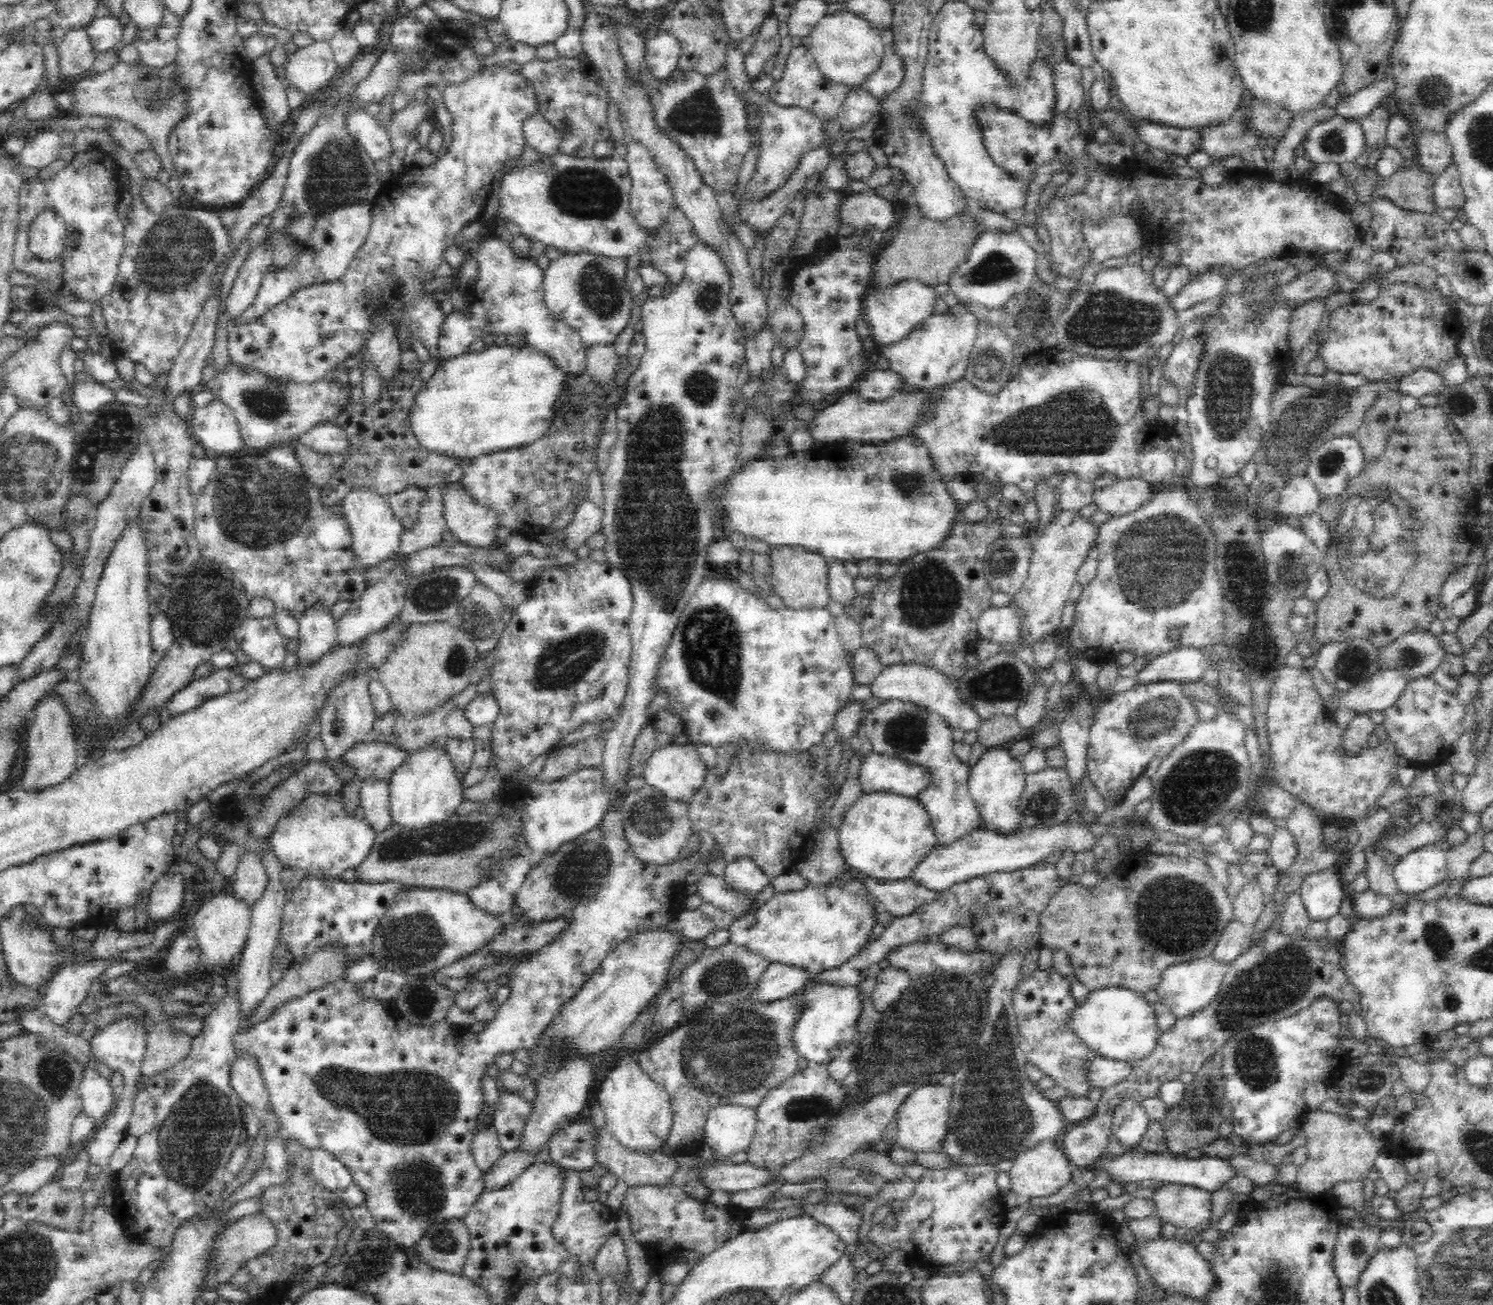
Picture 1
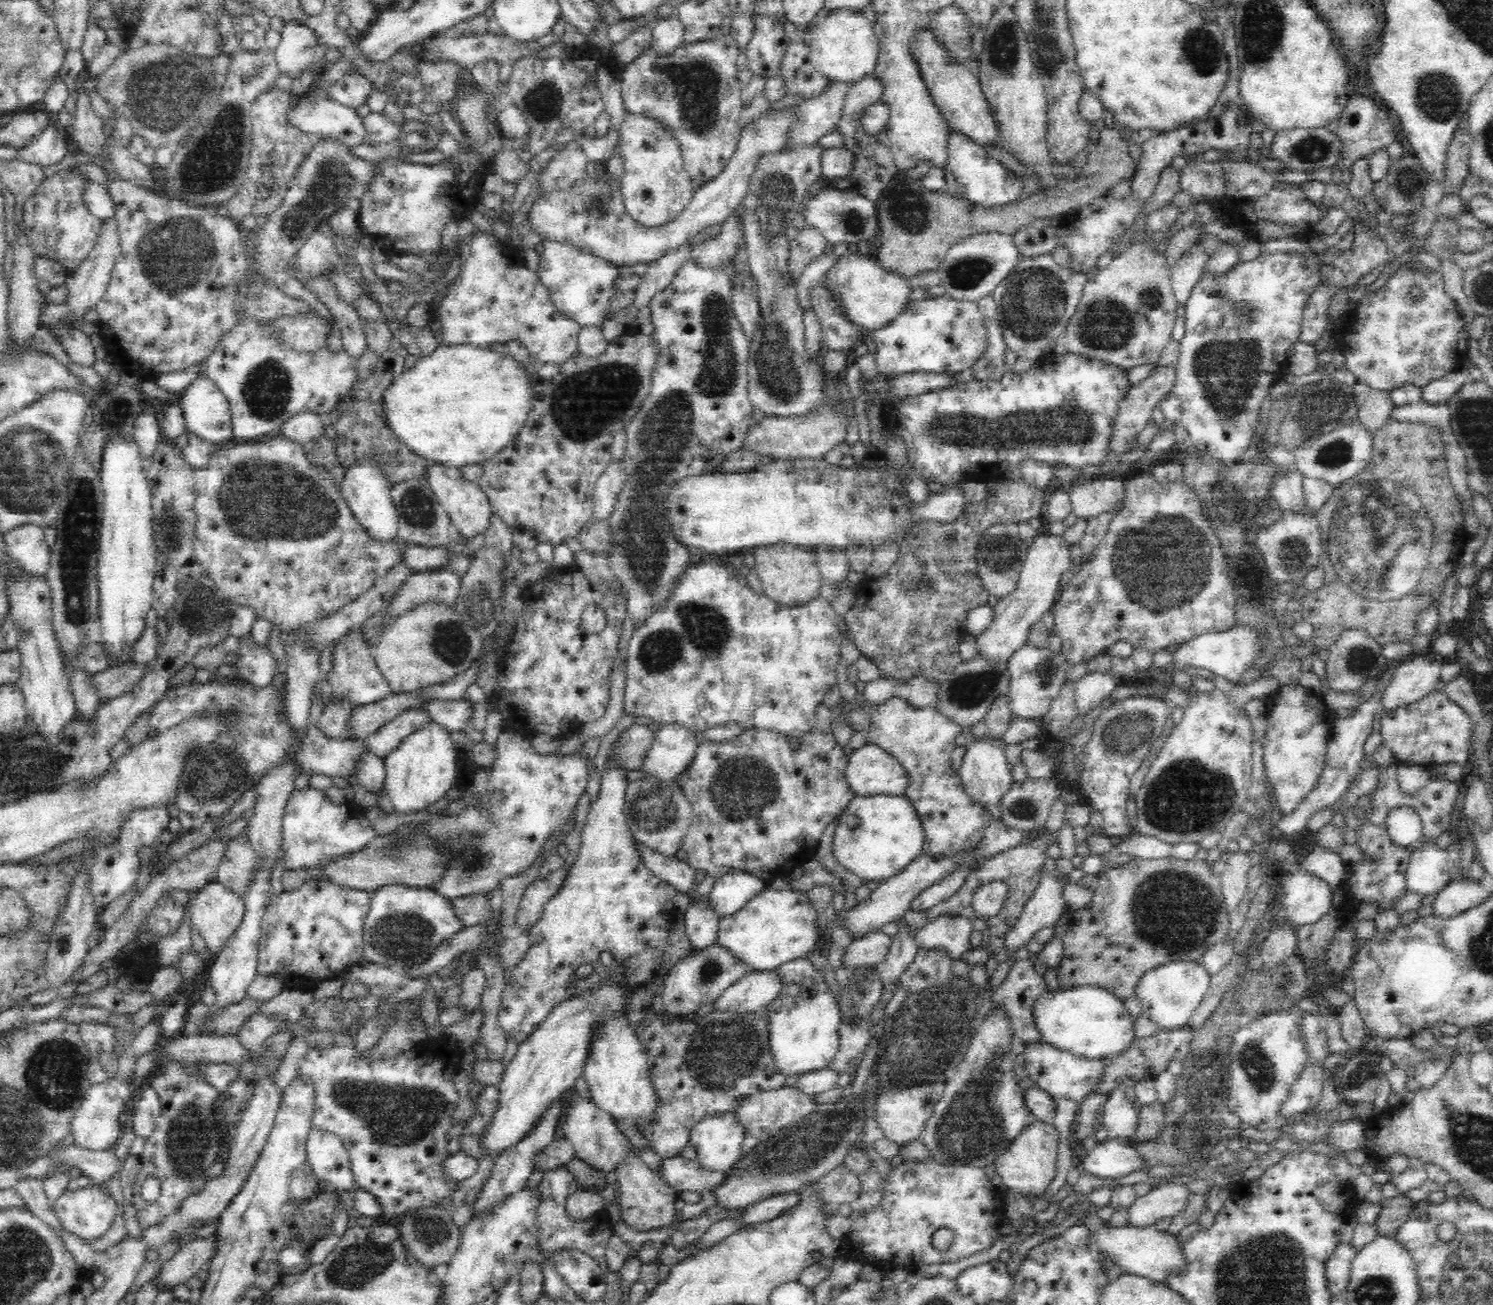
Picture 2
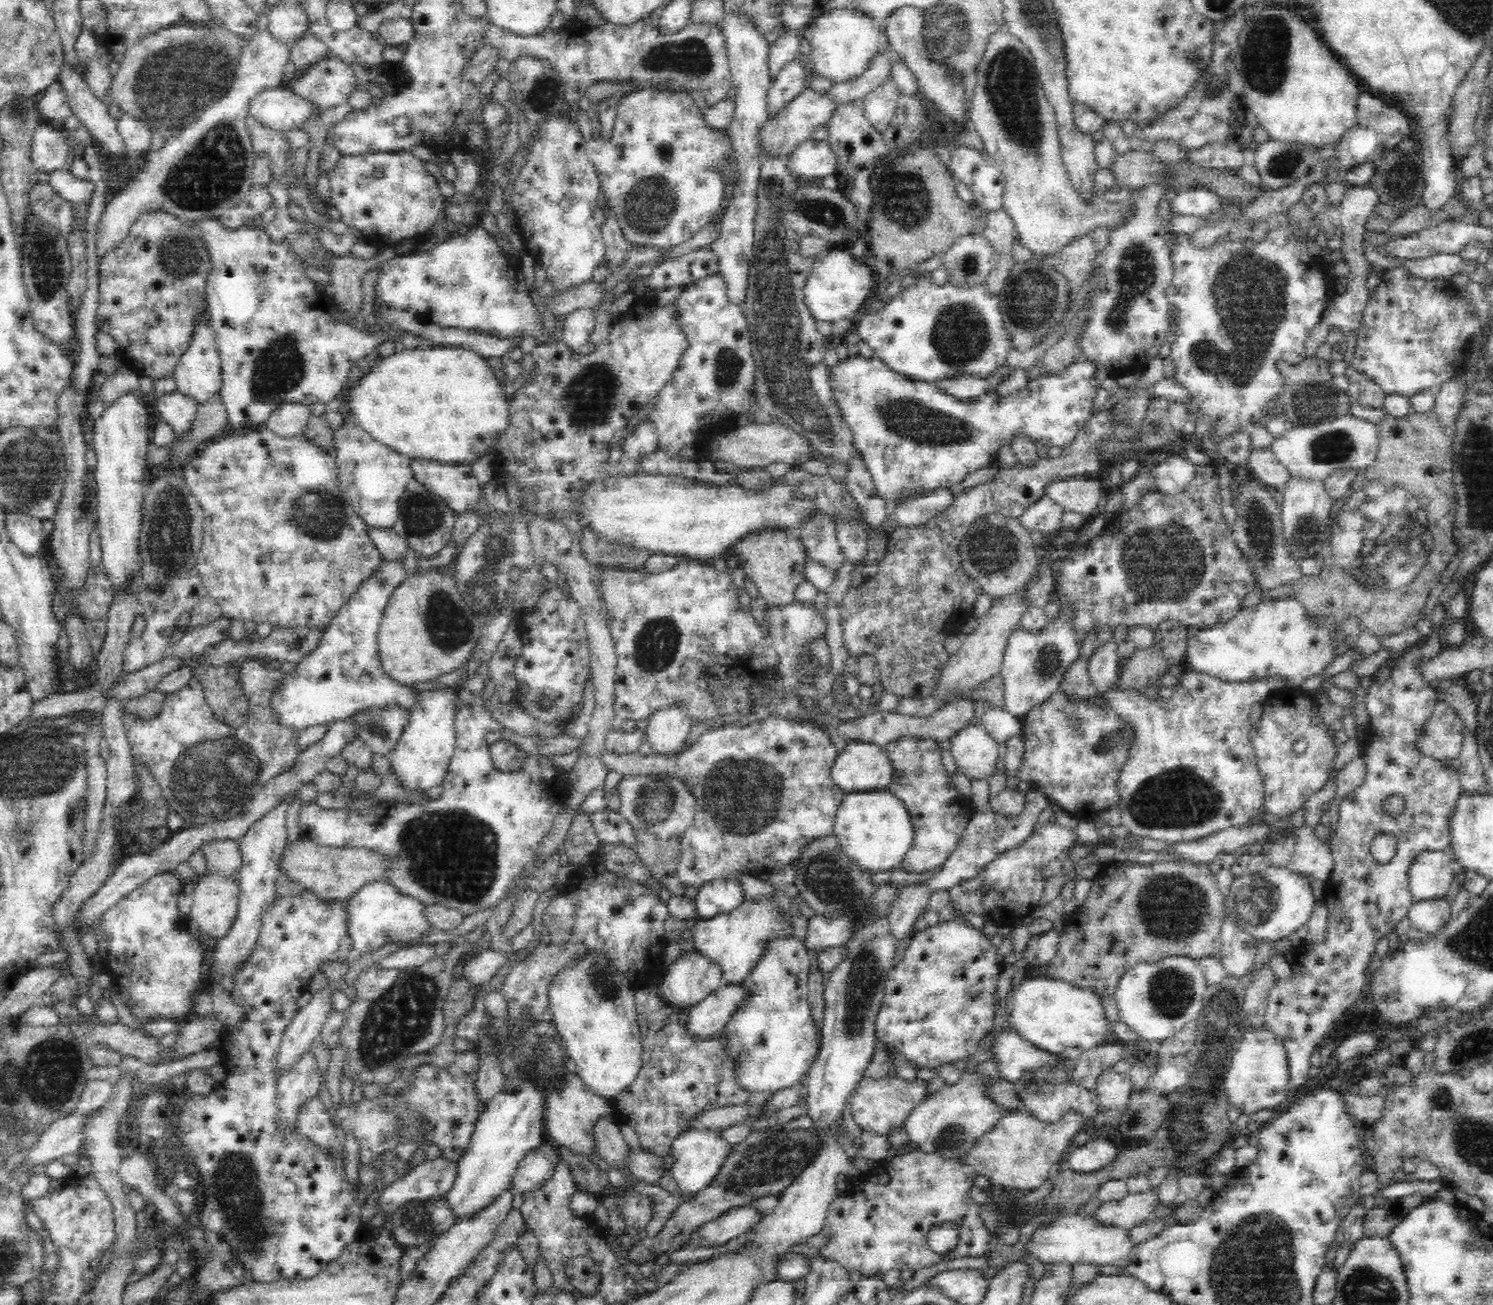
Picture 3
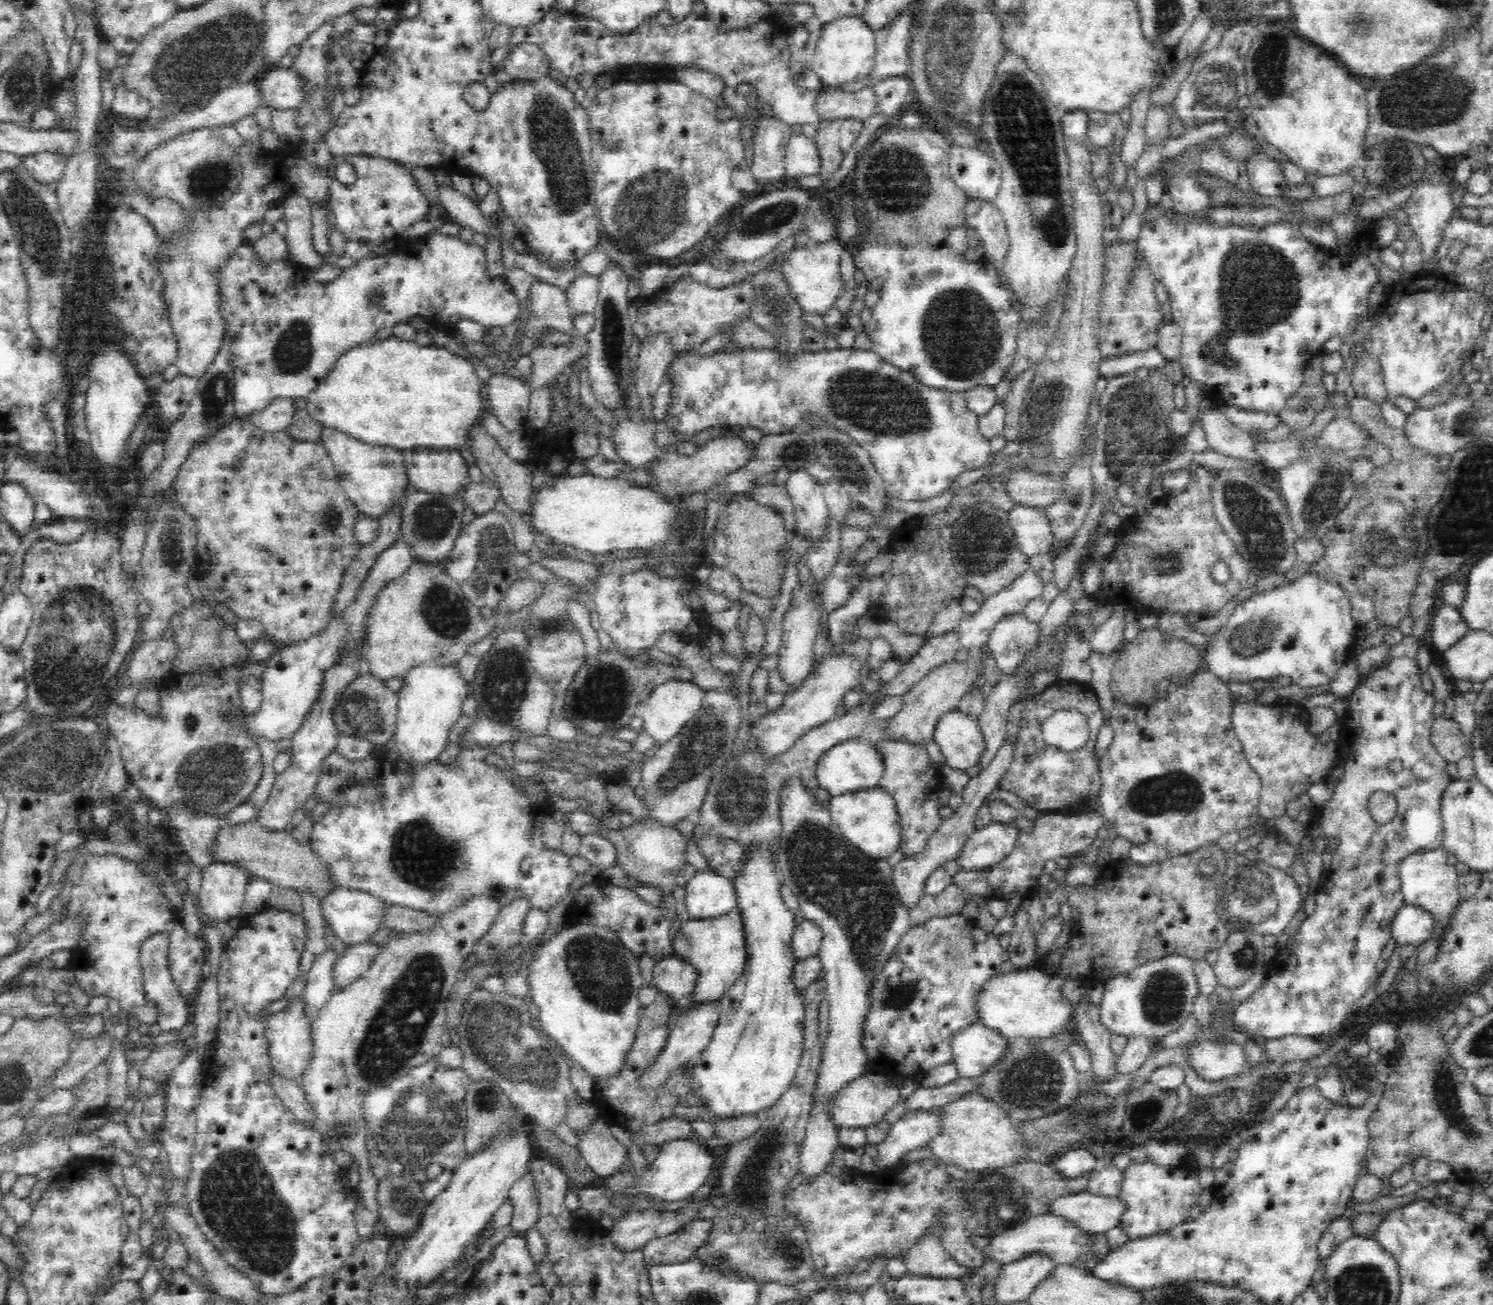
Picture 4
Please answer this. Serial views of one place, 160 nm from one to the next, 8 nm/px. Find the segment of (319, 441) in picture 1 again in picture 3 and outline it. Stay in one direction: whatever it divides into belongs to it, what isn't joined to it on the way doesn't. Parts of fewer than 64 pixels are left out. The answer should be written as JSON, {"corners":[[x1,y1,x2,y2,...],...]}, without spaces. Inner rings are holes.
{"corners":[[283,401,270,412,261,427,278,436,299,435,305,428,310,414,309,405]]}

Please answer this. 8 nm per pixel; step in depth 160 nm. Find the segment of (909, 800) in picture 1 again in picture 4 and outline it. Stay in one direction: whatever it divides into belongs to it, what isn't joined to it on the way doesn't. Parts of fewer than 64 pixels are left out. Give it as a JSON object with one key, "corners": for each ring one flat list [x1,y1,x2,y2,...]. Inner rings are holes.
{"corners":[[872,788,853,793,841,794,828,800,831,819,838,825,841,833,855,844,859,851,864,851,876,859,886,859,901,842,901,830,898,811,894,799,880,788]]}

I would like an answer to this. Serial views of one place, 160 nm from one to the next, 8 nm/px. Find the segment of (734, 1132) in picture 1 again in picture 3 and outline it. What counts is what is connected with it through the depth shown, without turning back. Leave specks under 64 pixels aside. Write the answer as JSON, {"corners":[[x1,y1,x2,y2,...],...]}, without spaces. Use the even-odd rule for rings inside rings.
{"corners":[[720,1130,714,1131,686,1131,674,1137,669,1146,668,1155,672,1156,670,1172,672,1180,676,1182,676,1192,682,1198,689,1198,695,1192,706,1188,720,1166,724,1158,729,1154,730,1144,719,1136]]}

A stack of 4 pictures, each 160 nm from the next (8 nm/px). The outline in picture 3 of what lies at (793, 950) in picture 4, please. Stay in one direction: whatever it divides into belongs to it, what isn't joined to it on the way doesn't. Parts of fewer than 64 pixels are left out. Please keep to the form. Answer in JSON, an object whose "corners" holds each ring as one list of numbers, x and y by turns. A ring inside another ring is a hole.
{"corners":[[820,914,807,919,806,934,802,938,802,945,809,956,814,956,826,948,840,945,847,940,847,925,843,918,831,920]]}

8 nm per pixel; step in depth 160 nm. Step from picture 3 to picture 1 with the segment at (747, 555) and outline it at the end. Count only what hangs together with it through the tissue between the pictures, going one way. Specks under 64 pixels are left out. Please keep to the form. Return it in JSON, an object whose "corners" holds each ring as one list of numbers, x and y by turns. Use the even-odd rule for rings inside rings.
{"corners":[[780,545,771,547,771,553,764,552,768,563,764,585,772,594,780,596,784,606,790,608,820,608,830,599,826,578,826,558,820,553,810,552,805,547]]}

